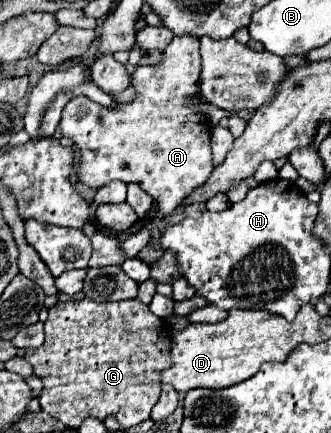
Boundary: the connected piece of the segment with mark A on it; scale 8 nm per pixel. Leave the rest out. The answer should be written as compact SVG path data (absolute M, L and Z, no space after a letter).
M176 36L168 48L162 52L162 60L154 66L136 66L130 76L130 84L136 88L134 100L126 104L118 104L116 108L106 108L92 102L86 96L78 96L70 100L64 108L64 116L60 122L62 134L72 138L76 148L82 154L78 178L82 184L92 188L102 188L112 180L120 180L124 184L140 184L144 192L148 192L159 214L167 216L176 210L184 198L196 190L196 186L208 180L214 169L210 145L210 120L198 112L196 106L190 106L190 100L202 100L200 96L200 52L198 40L194 36Z

